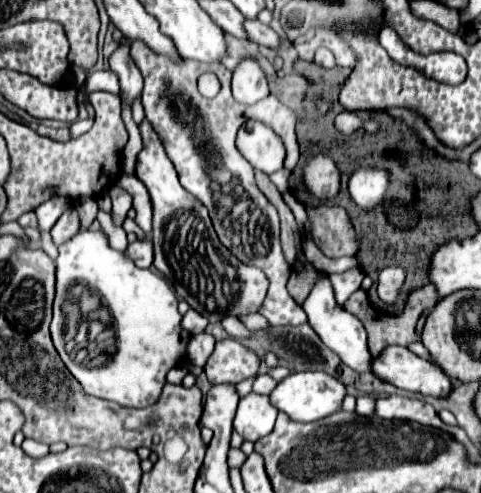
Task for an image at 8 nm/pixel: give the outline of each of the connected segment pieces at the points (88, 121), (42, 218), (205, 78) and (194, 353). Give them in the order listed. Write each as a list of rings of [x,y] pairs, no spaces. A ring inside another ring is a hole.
[[[85,118],[85,120],[77,120],[75,124],[71,124],[71,138],[77,138],[81,136],[83,132],[87,132],[91,126],[95,124],[93,118]]]
[[[55,196],[47,202],[43,202],[35,212],[37,212],[37,220],[39,220],[39,228],[41,230],[51,230],[53,224],[59,220],[59,216],[69,210],[73,204],[71,204],[71,198],[65,198],[65,196]]]
[[[203,74],[203,76],[199,78],[199,92],[201,92],[203,96],[213,98],[213,96],[217,94],[217,90],[219,90],[219,80],[217,80],[215,74]]]
[[[207,332],[191,336],[189,346],[187,346],[187,356],[193,362],[193,366],[203,368],[205,362],[207,362],[207,358],[213,352],[213,346],[215,346],[215,338],[211,334],[207,334]]]

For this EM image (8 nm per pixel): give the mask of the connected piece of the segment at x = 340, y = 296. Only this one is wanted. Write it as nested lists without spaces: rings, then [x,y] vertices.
[[[359,268],[347,270],[343,274],[335,274],[335,298],[339,306],[345,306],[347,298],[361,286],[361,276],[365,276]]]

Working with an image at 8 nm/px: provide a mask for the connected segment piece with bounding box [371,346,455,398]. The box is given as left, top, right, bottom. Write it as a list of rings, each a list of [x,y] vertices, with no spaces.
[[[389,346],[381,358],[373,360],[371,370],[385,382],[407,392],[449,398],[455,390],[449,376],[443,374],[441,366],[419,358],[403,346]]]

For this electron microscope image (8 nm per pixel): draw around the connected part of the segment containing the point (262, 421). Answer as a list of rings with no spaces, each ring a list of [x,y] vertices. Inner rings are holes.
[[[251,392],[239,400],[233,428],[245,440],[257,442],[259,438],[263,438],[273,430],[275,420],[277,420],[277,410],[269,404],[269,398]]]

